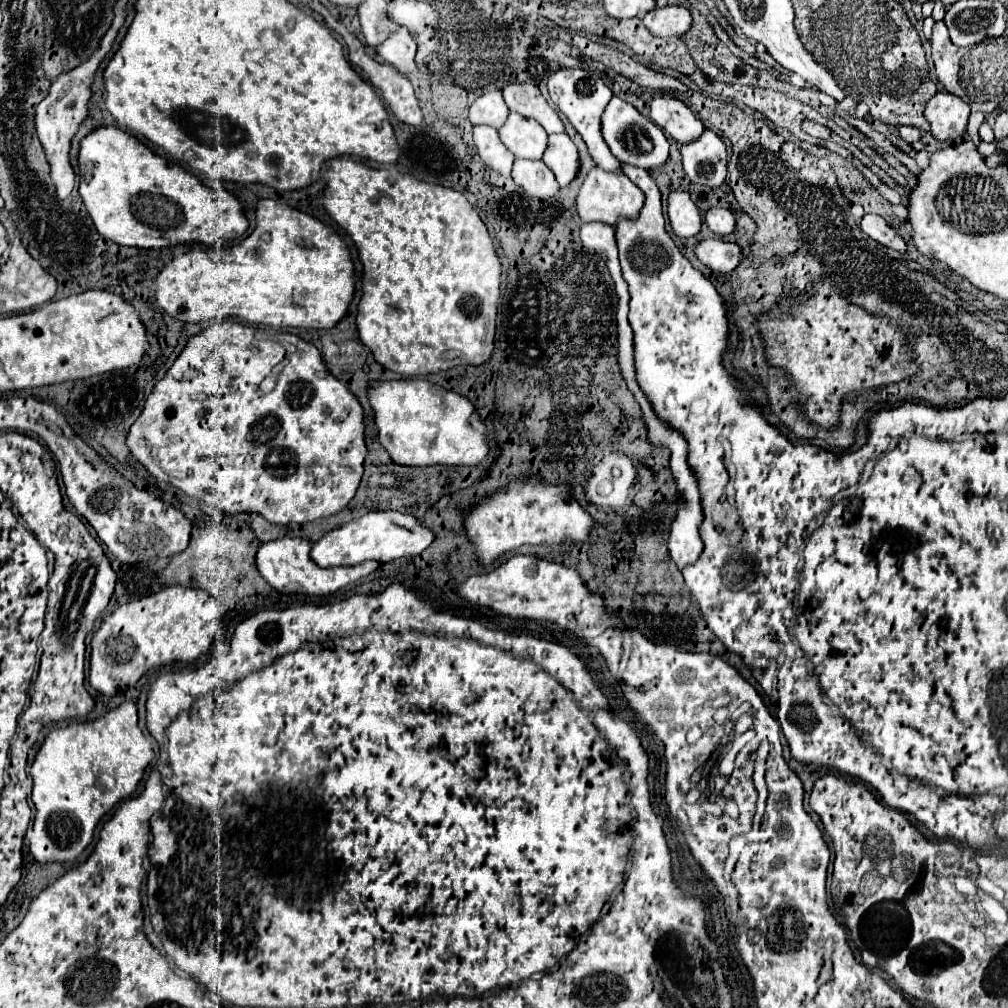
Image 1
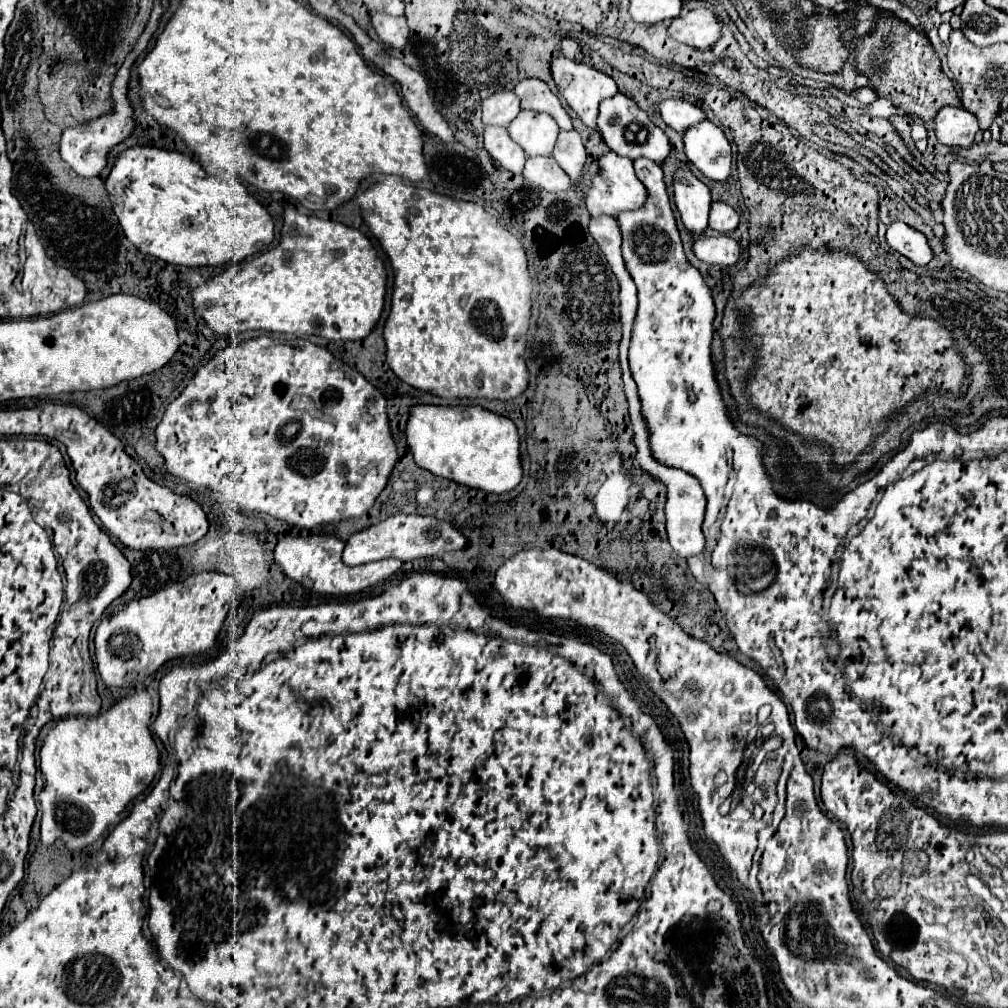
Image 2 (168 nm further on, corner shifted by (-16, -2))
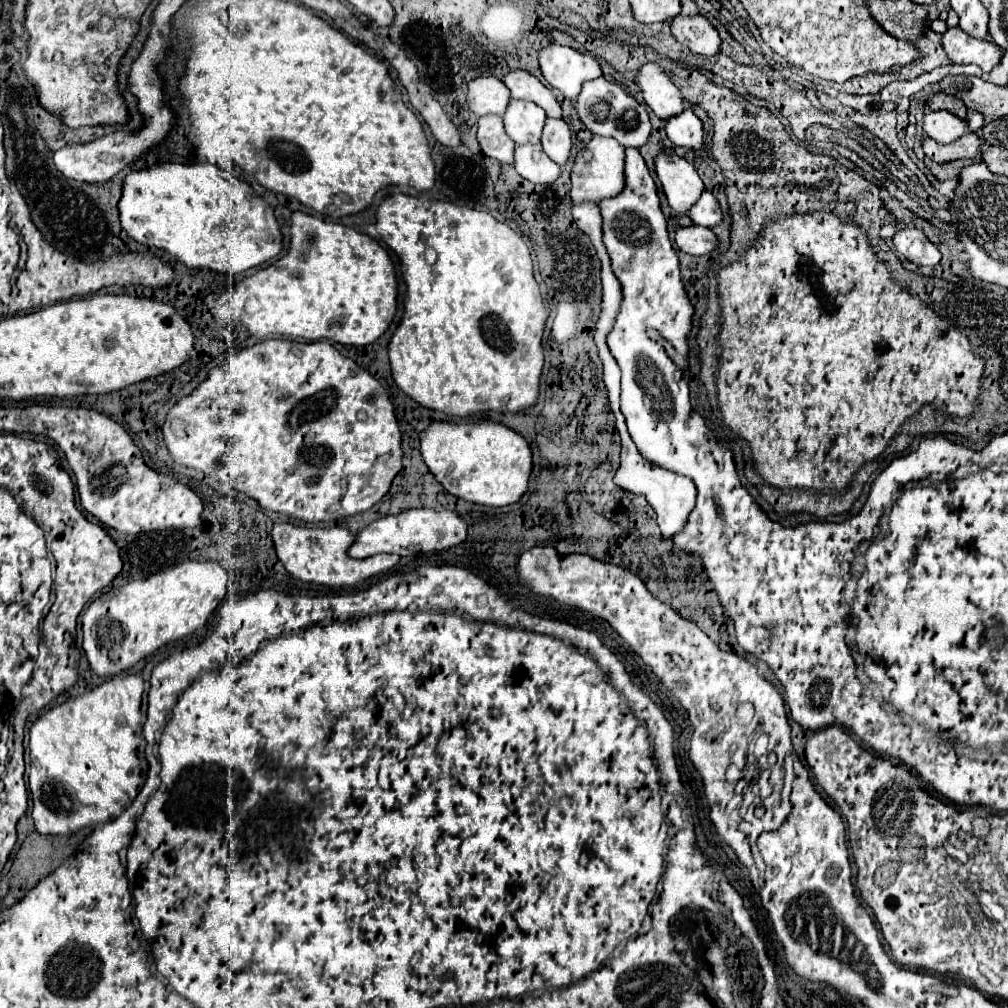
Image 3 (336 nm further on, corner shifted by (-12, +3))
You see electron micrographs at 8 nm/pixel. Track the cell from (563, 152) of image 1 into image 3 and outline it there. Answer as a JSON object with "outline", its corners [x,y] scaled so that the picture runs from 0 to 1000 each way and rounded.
{"outline":[[[544,117],[538,131],[538,147],[540,151],[556,165],[563,161],[567,149],[567,129],[560,119]]]}

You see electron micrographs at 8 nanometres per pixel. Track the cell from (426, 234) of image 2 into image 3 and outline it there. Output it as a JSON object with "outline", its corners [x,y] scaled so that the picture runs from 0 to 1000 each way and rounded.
{"outline":[[[391,190],[377,200],[377,204],[373,208],[373,222],[371,224],[373,224],[373,230],[377,232],[377,236],[385,242],[385,246],[389,246],[393,250],[393,254],[397,258],[399,276],[403,282],[401,312],[399,312],[399,317],[395,319],[395,325],[389,331],[387,341],[385,341],[389,375],[391,375],[393,383],[399,389],[403,389],[409,397],[413,397],[415,401],[429,405],[429,407],[438,407],[444,413],[462,413],[462,411],[480,409],[480,407],[514,409],[518,405],[528,403],[532,399],[532,393],[534,393],[534,377],[536,377],[536,369],[540,363],[538,329],[540,329],[540,317],[542,317],[544,310],[538,302],[536,288],[534,288],[534,282],[532,282],[530,272],[528,272],[526,248],[520,242],[520,238],[516,236],[516,232],[510,230],[500,220],[494,220],[492,216],[488,216],[482,210],[454,204],[448,200],[440,200],[440,198],[419,198],[419,196],[405,194],[401,190]]]}

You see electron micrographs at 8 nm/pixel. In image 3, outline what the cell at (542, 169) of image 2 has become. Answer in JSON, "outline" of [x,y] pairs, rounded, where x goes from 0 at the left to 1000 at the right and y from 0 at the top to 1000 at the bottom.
{"outline":[[[536,143],[512,145],[510,167],[518,177],[532,183],[548,183],[548,179],[556,175],[556,165],[542,155]]]}

